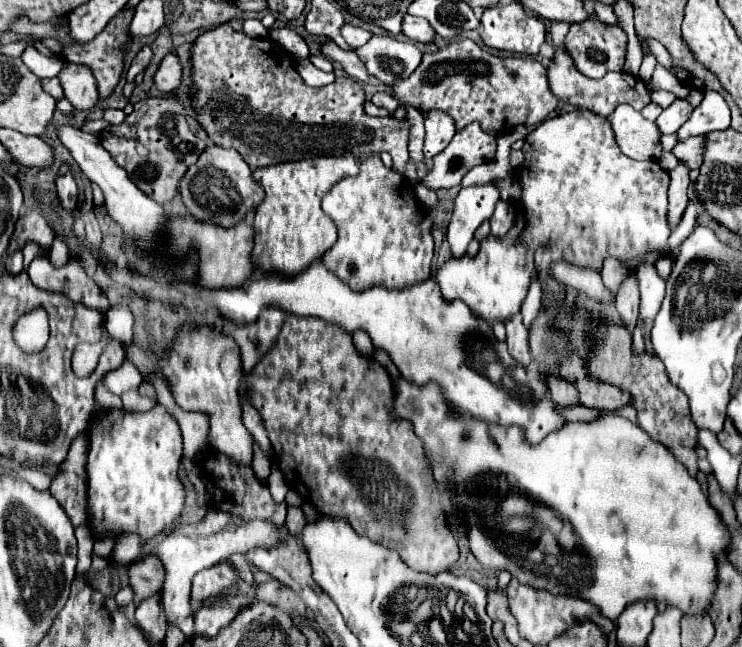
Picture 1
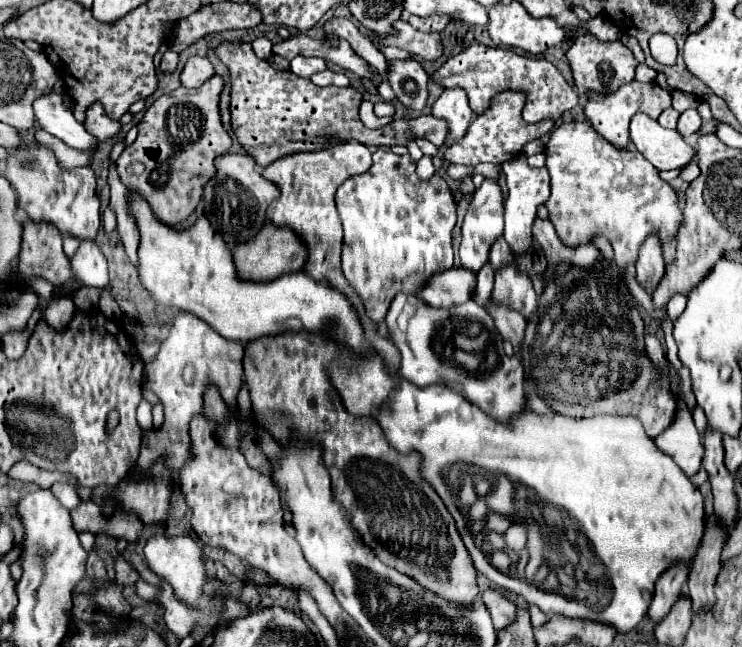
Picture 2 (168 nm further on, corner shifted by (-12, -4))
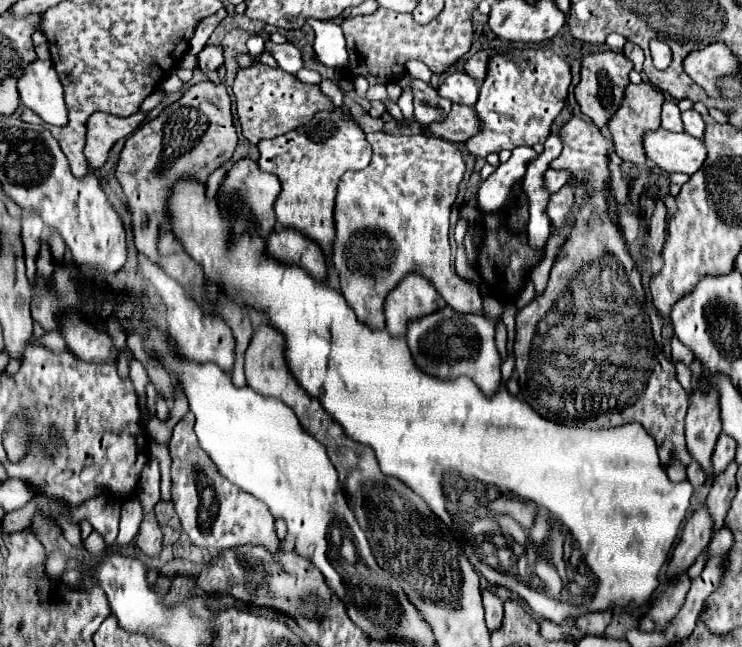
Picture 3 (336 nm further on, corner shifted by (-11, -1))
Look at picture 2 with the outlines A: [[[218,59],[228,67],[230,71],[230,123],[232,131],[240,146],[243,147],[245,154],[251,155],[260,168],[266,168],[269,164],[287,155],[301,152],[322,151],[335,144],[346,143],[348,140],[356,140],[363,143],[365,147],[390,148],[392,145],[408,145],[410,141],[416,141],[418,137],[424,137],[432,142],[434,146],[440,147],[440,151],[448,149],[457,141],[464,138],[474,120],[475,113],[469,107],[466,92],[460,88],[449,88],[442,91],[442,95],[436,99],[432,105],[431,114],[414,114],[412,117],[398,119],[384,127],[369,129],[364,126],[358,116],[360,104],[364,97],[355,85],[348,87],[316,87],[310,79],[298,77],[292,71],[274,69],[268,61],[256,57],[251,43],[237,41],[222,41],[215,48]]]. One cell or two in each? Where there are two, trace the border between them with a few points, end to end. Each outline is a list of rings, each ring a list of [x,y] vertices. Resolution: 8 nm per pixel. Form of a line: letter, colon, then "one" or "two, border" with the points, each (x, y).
A: two, border (430, 114), (441, 118), (446, 123), (446, 138), (439, 146)

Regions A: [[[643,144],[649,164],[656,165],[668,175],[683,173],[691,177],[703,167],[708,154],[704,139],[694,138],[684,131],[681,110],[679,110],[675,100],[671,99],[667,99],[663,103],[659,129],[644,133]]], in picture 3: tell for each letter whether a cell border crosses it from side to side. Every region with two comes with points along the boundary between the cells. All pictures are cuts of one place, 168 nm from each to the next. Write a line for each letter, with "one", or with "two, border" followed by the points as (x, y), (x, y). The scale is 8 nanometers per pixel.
A: two, border (659, 127), (669, 131), (684, 131)

